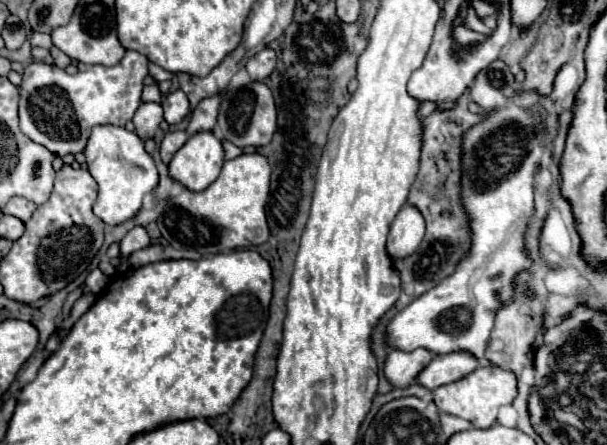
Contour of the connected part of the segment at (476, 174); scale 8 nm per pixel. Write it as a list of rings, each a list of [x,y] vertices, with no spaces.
[[[494,61],[490,63],[486,69],[482,69],[476,79],[474,79],[474,85],[470,87],[470,97],[472,101],[476,101],[480,107],[484,107],[486,111],[508,111],[512,109],[512,117],[488,117],[484,123],[472,127],[468,133],[466,133],[466,139],[464,139],[464,155],[462,155],[462,203],[464,203],[464,209],[468,213],[468,219],[470,219],[470,227],[472,227],[472,249],[468,253],[466,259],[462,259],[462,263],[458,265],[456,273],[448,279],[444,279],[438,287],[426,291],[424,295],[420,295],[418,299],[414,299],[404,311],[400,311],[392,323],[388,325],[388,335],[394,337],[394,347],[402,349],[402,351],[414,351],[418,347],[424,347],[432,353],[450,353],[450,351],[470,351],[476,359],[484,359],[484,351],[486,351],[486,345],[490,341],[490,331],[494,327],[494,313],[496,309],[500,309],[500,301],[506,303],[510,301],[512,297],[512,279],[526,267],[530,267],[530,259],[526,257],[526,251],[524,251],[524,229],[526,229],[526,223],[532,215],[532,201],[534,201],[534,173],[536,173],[536,165],[540,163],[540,155],[542,155],[542,149],[550,149],[550,143],[556,135],[556,127],[558,127],[558,115],[556,115],[556,105],[552,99],[546,99],[546,97],[538,97],[536,93],[518,93],[514,89],[514,75],[510,73],[510,69],[502,63],[502,61]]]

